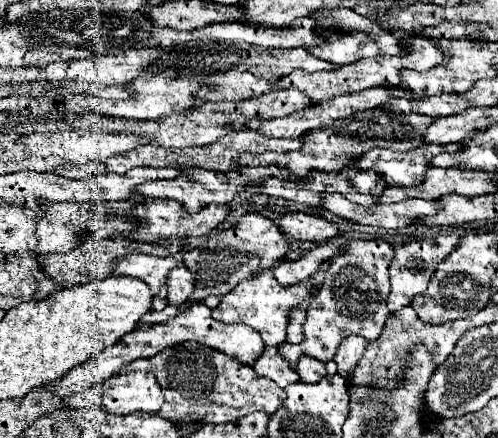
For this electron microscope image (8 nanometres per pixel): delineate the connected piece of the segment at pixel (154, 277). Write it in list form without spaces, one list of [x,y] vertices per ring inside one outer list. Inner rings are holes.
[[[131,253],[119,261],[113,263],[113,275],[125,275],[125,277],[137,277],[145,281],[155,295],[161,299],[153,301],[153,309],[163,309],[167,305],[167,299],[163,297],[163,287],[167,279],[167,271],[177,267],[181,261],[175,257],[157,257],[157,255],[145,255],[145,253]]]

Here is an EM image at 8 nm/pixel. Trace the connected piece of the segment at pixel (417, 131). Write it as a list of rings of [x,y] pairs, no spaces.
[[[367,109],[361,113],[355,113],[345,119],[337,119],[331,127],[311,129],[303,133],[299,139],[303,141],[303,147],[293,151],[287,163],[287,169],[297,175],[305,177],[309,171],[339,171],[343,167],[351,167],[351,159],[357,155],[363,155],[369,149],[383,147],[391,151],[411,151],[423,143],[423,131],[433,119],[427,119],[425,115],[409,113],[401,115],[389,109]]]

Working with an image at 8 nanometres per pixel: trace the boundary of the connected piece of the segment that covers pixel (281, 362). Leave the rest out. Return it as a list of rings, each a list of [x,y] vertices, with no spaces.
[[[265,347],[265,351],[257,357],[257,363],[253,363],[251,367],[253,371],[257,371],[257,375],[265,375],[279,387],[287,387],[291,383],[301,381],[299,375],[289,367],[289,363],[279,355],[277,347]]]

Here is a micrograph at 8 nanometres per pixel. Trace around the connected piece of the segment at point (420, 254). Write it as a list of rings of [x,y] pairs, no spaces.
[[[439,235],[439,237],[433,237],[433,239],[409,241],[409,243],[403,243],[403,245],[395,247],[395,257],[393,257],[391,267],[389,267],[391,293],[389,293],[389,299],[387,299],[387,307],[389,307],[391,313],[395,313],[401,307],[409,305],[415,295],[425,293],[427,283],[429,283],[437,263],[441,263],[455,249],[457,243],[459,243],[457,235]]]

